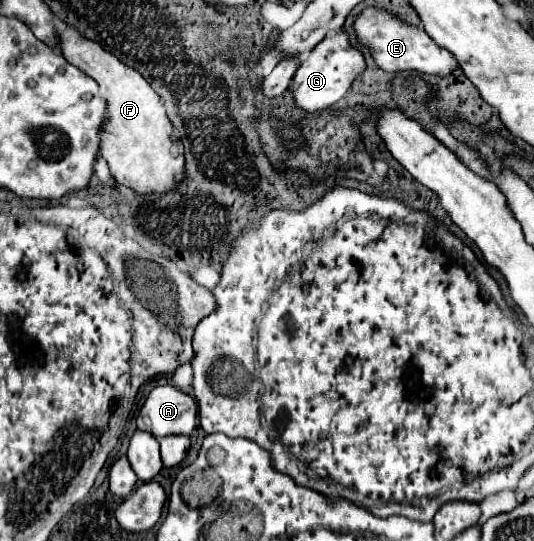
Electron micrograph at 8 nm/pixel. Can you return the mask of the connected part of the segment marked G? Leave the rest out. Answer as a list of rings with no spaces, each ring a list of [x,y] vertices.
[[[337,29],[327,35],[295,71],[293,95],[299,107],[307,113],[315,113],[337,103],[353,85],[353,81],[365,71],[365,57],[359,47],[351,47],[351,39],[345,29]]]

